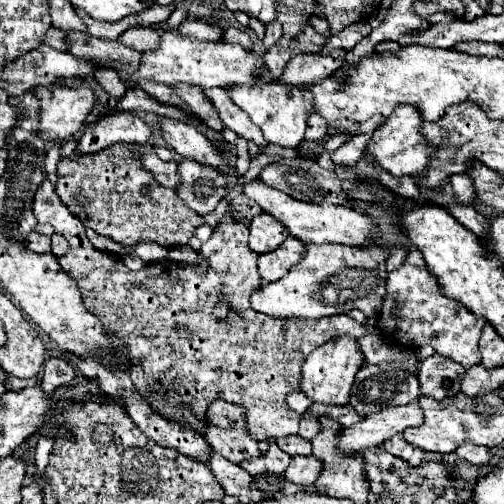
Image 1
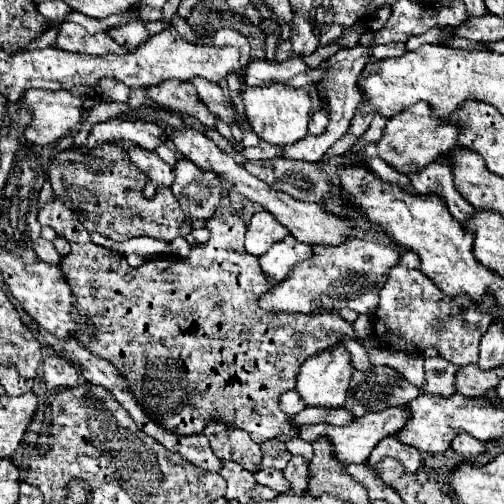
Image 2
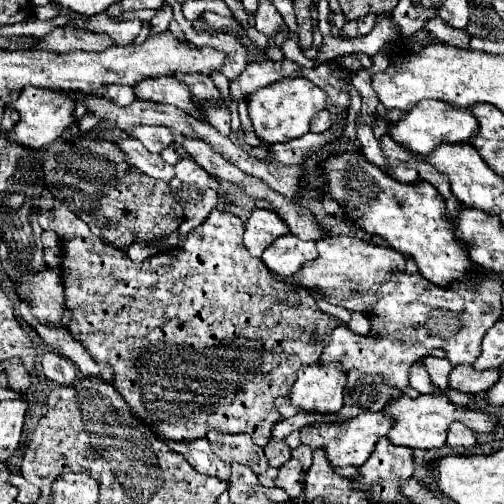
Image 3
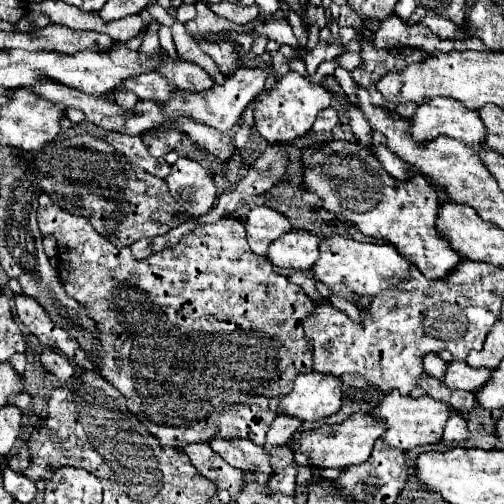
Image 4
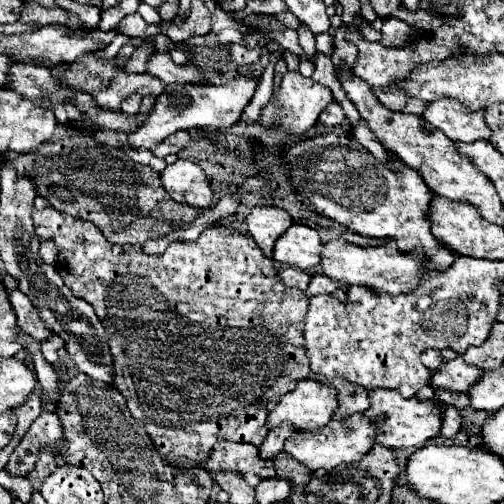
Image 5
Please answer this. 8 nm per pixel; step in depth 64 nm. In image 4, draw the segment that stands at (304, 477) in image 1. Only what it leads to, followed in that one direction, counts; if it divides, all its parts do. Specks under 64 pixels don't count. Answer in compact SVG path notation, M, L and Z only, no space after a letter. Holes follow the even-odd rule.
M292 464L292 466L284 468L282 472L274 474L268 480L268 488L274 490L274 492L282 492L282 494L294 496L294 492L296 492L296 474L298 474L298 468Z

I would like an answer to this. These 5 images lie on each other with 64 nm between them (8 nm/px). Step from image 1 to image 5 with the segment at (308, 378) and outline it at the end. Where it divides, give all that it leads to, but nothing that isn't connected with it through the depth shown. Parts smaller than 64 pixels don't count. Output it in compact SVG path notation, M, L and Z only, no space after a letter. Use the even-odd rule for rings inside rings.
M308 376L300 380L290 394L282 396L268 416L268 428L292 422L298 430L316 430L332 420L336 408L336 388L320 384L314 376Z

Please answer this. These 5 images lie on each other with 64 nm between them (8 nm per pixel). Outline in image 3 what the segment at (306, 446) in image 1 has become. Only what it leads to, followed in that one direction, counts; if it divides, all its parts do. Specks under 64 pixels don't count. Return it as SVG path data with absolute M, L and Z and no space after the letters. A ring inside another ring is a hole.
M300 444L298 448L292 450L292 458L300 460L302 466L304 466L304 470L312 466L312 450L310 450L310 448L304 448L304 444Z

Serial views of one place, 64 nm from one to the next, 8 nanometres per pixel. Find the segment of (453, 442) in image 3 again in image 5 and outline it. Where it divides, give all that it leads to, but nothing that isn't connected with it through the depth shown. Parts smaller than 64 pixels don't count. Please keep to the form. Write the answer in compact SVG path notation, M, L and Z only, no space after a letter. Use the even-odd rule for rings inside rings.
M444 406L446 414L444 414L444 428L442 428L442 436L444 438L452 438L460 432L462 428L462 416L458 414L458 410L454 406Z

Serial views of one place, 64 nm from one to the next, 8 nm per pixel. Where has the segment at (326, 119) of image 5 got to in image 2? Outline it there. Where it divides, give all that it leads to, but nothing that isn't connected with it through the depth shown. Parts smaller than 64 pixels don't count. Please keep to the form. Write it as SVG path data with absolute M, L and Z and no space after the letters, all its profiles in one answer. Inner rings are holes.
M324 110L314 112L314 114L312 114L312 120L310 120L310 124L308 124L310 134L312 134L312 136L318 136L318 134L322 134L322 132L326 130L326 126L328 126L328 112L324 112Z

